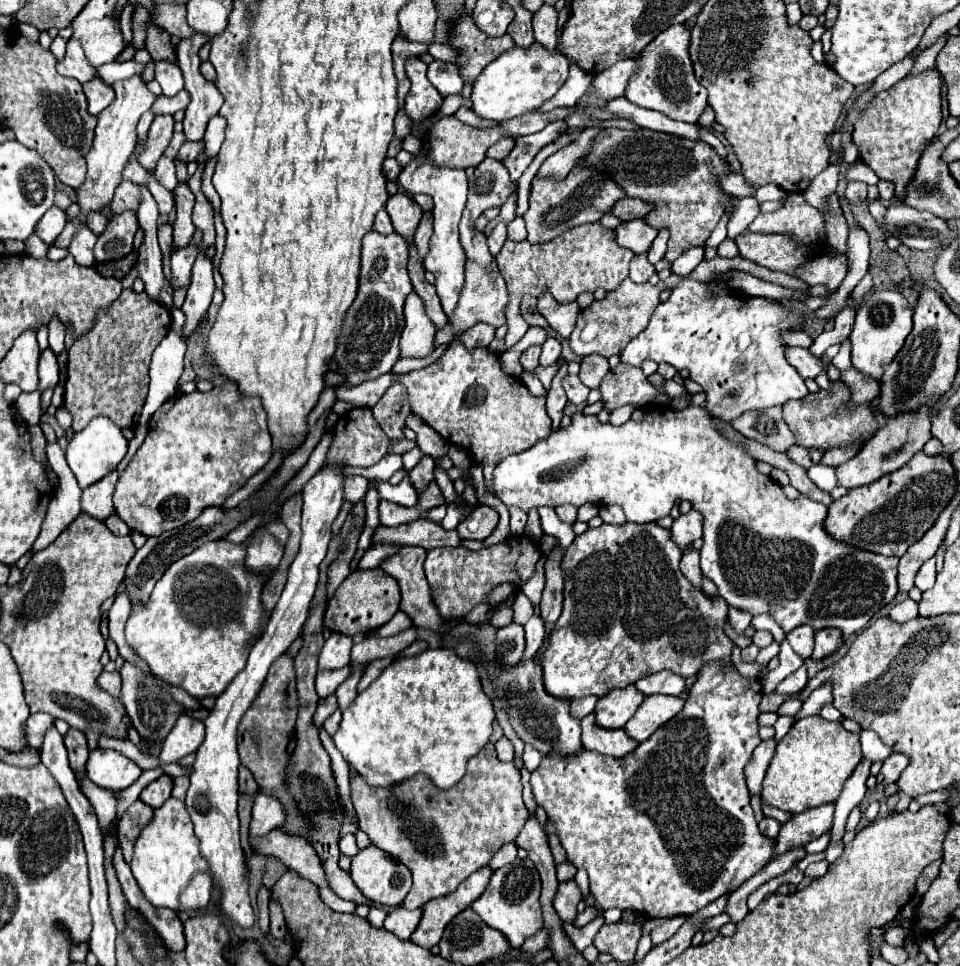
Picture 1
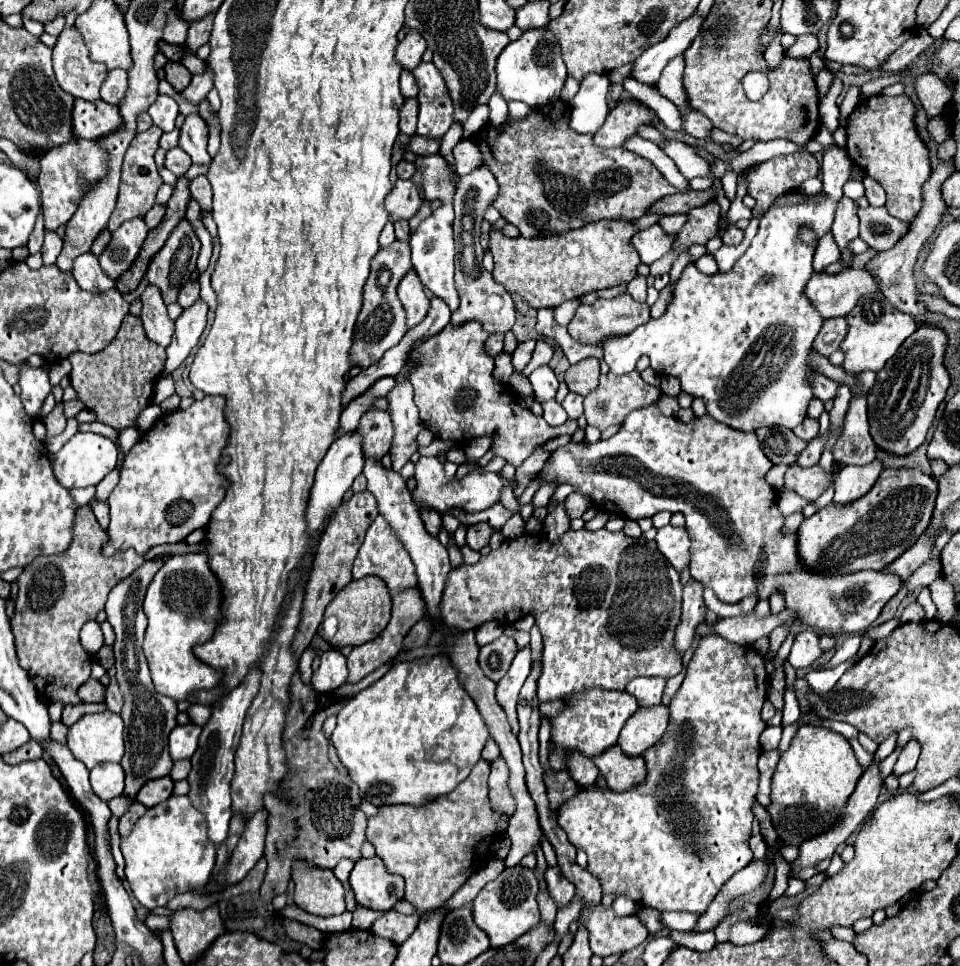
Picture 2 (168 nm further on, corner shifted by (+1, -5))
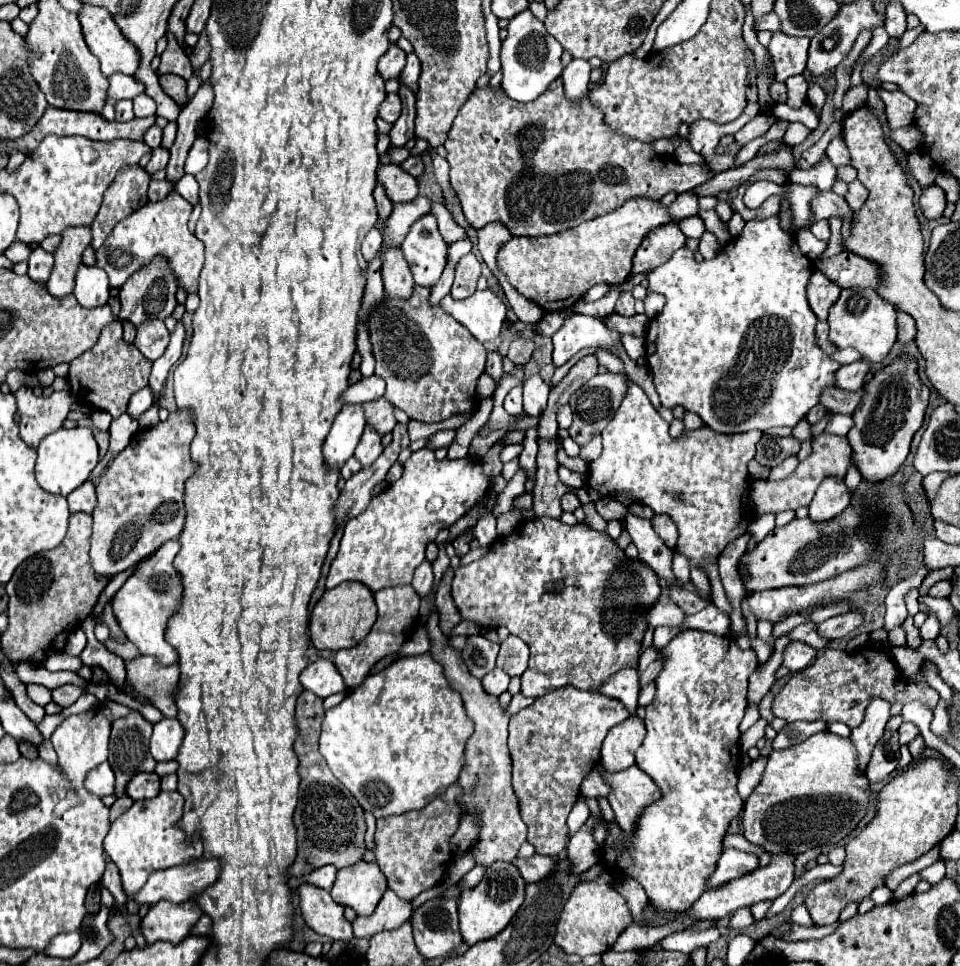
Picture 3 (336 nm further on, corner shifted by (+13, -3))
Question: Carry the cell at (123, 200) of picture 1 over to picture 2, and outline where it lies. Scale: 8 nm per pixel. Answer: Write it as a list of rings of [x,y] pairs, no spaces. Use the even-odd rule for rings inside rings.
[[[151,126],[149,130],[145,130],[141,134],[135,134],[131,146],[127,148],[127,154],[125,154],[125,160],[123,160],[123,174],[121,174],[117,206],[115,206],[115,212],[113,212],[113,216],[109,220],[109,226],[107,226],[111,232],[115,232],[123,222],[127,222],[131,218],[143,218],[151,210],[151,206],[155,202],[155,196],[157,196],[157,190],[163,184],[163,180],[157,172],[155,160],[153,160],[153,154],[159,148],[161,134],[163,134],[161,128]]]

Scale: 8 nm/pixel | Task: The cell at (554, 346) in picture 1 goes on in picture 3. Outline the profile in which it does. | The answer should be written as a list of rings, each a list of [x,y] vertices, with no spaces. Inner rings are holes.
[[[539,374],[529,376],[523,382],[523,412],[529,416],[539,416],[547,406],[549,386],[543,382]]]

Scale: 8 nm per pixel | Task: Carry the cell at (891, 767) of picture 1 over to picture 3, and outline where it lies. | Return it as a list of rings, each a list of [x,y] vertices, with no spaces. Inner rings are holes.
[[[903,722],[901,728],[899,728],[899,744],[901,746],[907,746],[915,736],[919,734],[919,728],[911,722]]]

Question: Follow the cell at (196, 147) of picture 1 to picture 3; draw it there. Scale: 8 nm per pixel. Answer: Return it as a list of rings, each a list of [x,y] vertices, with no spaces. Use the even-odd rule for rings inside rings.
[[[157,148],[157,150],[153,150],[151,160],[149,160],[149,164],[145,166],[145,170],[147,170],[149,174],[153,174],[153,172],[157,172],[157,170],[163,170],[163,168],[167,166],[167,162],[169,162],[169,150],[167,150],[167,148]]]

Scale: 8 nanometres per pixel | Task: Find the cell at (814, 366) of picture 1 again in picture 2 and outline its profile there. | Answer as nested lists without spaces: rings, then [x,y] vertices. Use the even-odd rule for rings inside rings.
[[[817,374],[813,376],[813,380],[809,380],[813,384],[813,392],[819,400],[827,402],[827,400],[833,400],[837,396],[837,384],[829,378],[825,378],[823,374]]]

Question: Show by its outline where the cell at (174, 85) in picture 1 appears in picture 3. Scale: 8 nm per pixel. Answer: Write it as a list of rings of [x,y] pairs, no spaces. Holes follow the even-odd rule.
[[[139,94],[137,98],[133,98],[133,110],[135,110],[135,116],[137,118],[147,118],[147,116],[155,116],[155,102],[153,98],[145,96],[145,94]]]

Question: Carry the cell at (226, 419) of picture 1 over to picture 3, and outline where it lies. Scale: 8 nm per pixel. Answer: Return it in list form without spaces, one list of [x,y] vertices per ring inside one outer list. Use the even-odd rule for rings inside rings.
[[[175,410],[165,422],[139,430],[101,476],[89,550],[91,566],[99,576],[113,576],[127,570],[181,534],[185,526],[185,482],[197,470],[197,462],[189,456],[193,436],[193,412]]]

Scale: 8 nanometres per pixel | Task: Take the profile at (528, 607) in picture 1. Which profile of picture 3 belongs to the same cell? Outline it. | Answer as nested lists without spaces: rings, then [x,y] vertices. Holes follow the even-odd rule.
[[[511,634],[507,640],[501,642],[497,666],[503,668],[509,676],[521,676],[527,668],[527,660],[529,660],[529,648],[521,638]]]

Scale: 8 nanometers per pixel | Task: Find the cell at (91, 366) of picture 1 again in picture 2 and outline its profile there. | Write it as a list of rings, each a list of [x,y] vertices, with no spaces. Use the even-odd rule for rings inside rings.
[[[127,316],[125,324],[121,326],[117,340],[99,354],[81,354],[75,352],[69,362],[73,364],[71,370],[71,386],[77,390],[77,398],[85,404],[87,410],[97,414],[97,420],[119,430],[135,426],[137,414],[149,406],[149,398],[153,396],[155,380],[159,378],[165,366],[167,354],[165,348],[159,344],[151,344],[145,336],[141,318]]]

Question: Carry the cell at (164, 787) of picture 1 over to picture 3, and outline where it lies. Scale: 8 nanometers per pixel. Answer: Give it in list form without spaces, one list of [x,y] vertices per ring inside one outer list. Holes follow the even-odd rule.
[[[141,772],[141,774],[135,774],[131,778],[131,782],[127,784],[127,794],[133,798],[133,800],[147,800],[147,798],[153,798],[161,792],[159,788],[159,776],[153,772],[153,774],[147,774],[147,772]]]

